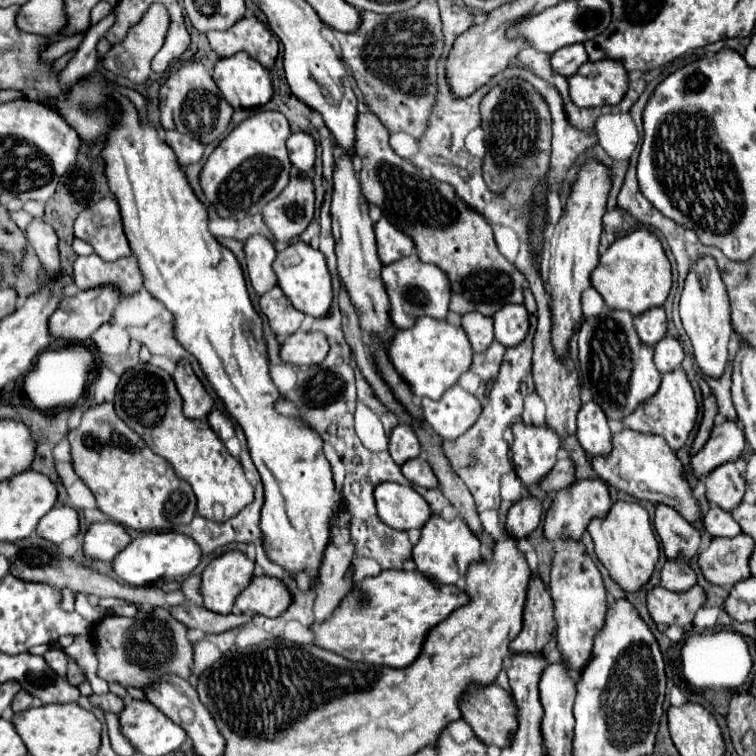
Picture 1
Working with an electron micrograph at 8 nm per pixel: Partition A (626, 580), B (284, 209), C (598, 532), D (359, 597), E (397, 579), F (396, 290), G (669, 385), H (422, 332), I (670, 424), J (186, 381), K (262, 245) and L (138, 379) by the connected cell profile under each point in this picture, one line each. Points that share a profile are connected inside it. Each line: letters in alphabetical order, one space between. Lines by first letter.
A C
B
D E
F
G I
H
J
K
L

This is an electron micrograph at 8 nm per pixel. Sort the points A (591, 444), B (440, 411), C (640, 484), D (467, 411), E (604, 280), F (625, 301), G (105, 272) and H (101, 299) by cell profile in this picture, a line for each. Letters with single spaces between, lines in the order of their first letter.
A
B D
C
E F
G
H

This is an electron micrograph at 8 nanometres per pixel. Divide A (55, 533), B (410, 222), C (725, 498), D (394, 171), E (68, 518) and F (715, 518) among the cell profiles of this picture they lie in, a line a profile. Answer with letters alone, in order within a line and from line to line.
A E
B D
C
F

